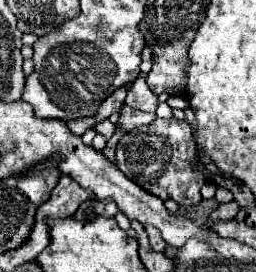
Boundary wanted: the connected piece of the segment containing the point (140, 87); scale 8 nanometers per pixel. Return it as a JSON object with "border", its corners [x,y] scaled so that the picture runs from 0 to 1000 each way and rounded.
{"border":[[[535,283],[520,320],[496,342],[488,379],[520,401],[559,401],[559,408],[605,408],[621,386],[621,364],[590,342],[590,327],[566,305],[566,283]]]}

